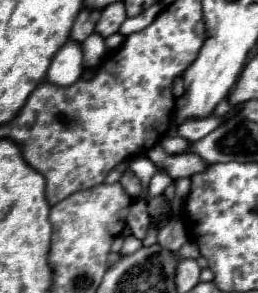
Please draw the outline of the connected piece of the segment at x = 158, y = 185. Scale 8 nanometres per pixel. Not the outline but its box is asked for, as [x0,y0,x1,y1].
[148,168,172,198]

